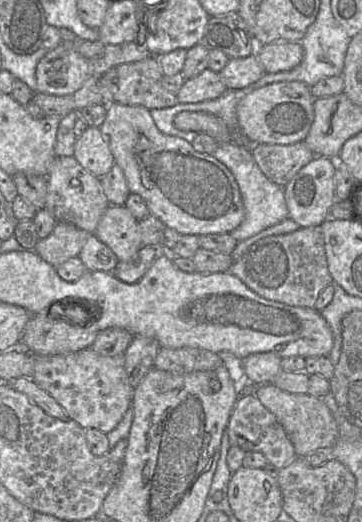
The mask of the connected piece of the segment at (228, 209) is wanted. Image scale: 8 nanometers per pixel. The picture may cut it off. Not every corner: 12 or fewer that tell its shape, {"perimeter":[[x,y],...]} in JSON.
{"perimeter":[[144,106],[99,127],[129,191],[180,235],[229,233],[239,187]]}

